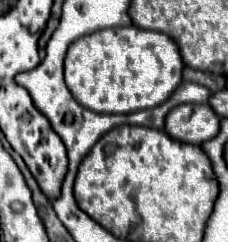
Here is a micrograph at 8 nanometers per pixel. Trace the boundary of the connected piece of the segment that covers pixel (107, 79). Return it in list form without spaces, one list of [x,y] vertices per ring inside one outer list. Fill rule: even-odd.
[[[138,26],[106,28],[70,44],[64,78],[74,98],[102,114],[130,114],[166,102],[182,82],[182,56],[170,36]]]

